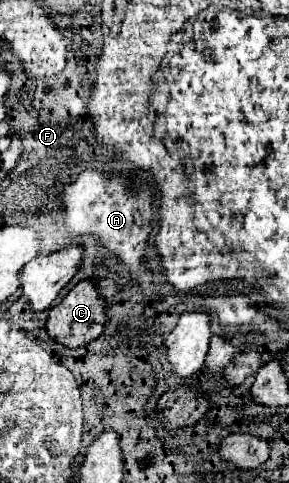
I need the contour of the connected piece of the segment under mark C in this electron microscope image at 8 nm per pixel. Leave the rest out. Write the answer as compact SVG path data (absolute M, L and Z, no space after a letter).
M83 279L79 281L69 293L67 297L49 311L49 317L47 317L47 331L49 335L59 341L61 345L67 345L67 347L81 347L81 345L87 345L91 341L95 341L101 333L103 333L103 327L105 327L105 319L107 319L107 301L101 299L99 291L97 291L97 285L91 281L91 279Z

